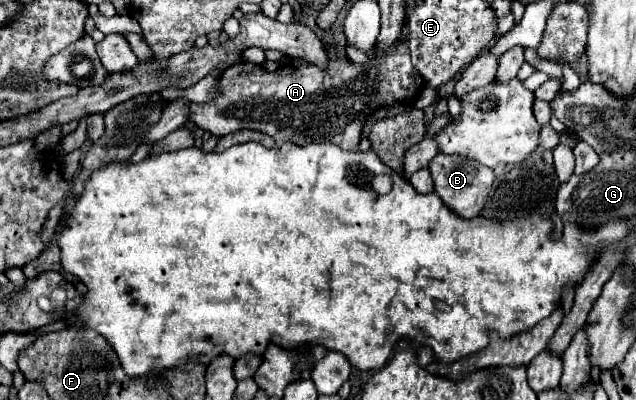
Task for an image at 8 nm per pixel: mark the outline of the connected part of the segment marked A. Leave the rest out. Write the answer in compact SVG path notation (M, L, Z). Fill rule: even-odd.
M401 38L391 52L375 48L369 54L371 62L363 66L341 60L333 48L329 48L327 54L331 56L331 64L325 70L301 60L289 60L273 74L265 72L261 64L241 60L221 72L221 94L215 100L207 104L189 104L187 122L217 138L251 128L269 134L277 146L285 142L299 146L333 142L341 150L355 150L365 120L379 106L413 98L425 88L425 80L415 72L407 44Z

